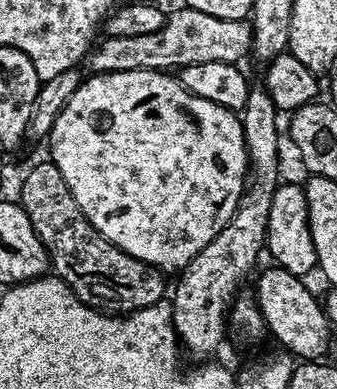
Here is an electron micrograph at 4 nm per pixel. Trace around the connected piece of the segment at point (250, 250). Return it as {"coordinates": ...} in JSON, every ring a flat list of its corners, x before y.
{"coordinates":[[262,88,252,89,247,95,247,104,241,111,243,139,247,145,249,181,234,216,193,256,193,260,178,275,179,283,173,286,170,295,171,322,175,326,175,337,182,349,187,350,195,360,207,360,222,344,227,334,227,311,240,289,243,277,255,266,255,261,265,250,269,204,275,189,281,185,279,178,279,126,275,123,277,111,273,100]]}

